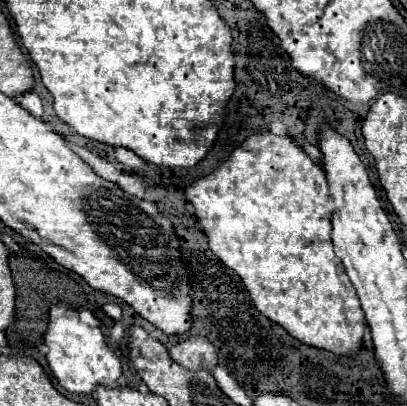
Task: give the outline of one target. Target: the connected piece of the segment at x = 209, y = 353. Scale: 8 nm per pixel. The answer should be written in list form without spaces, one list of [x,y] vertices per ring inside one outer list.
[[[192,336],[188,340],[174,344],[170,348],[170,356],[172,360],[176,360],[176,364],[180,364],[182,368],[188,368],[190,372],[194,370],[198,372],[200,368],[204,368],[206,372],[212,374],[214,368],[218,366],[214,346],[202,336]]]

